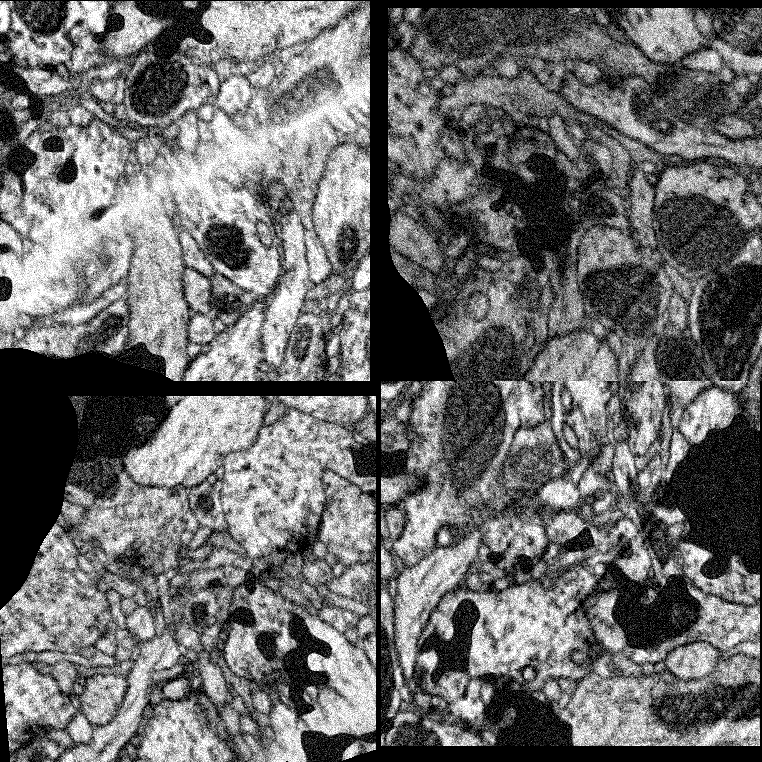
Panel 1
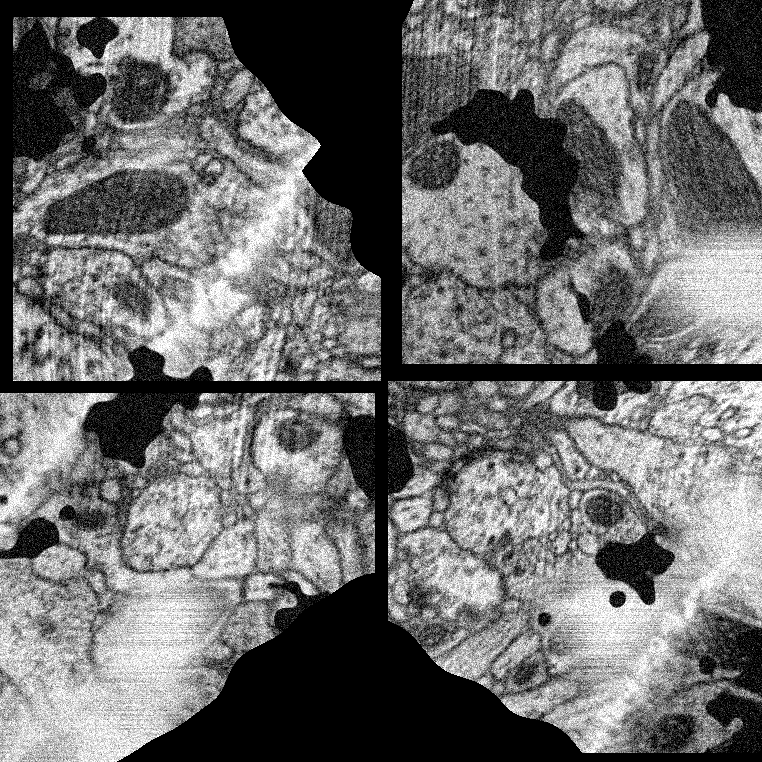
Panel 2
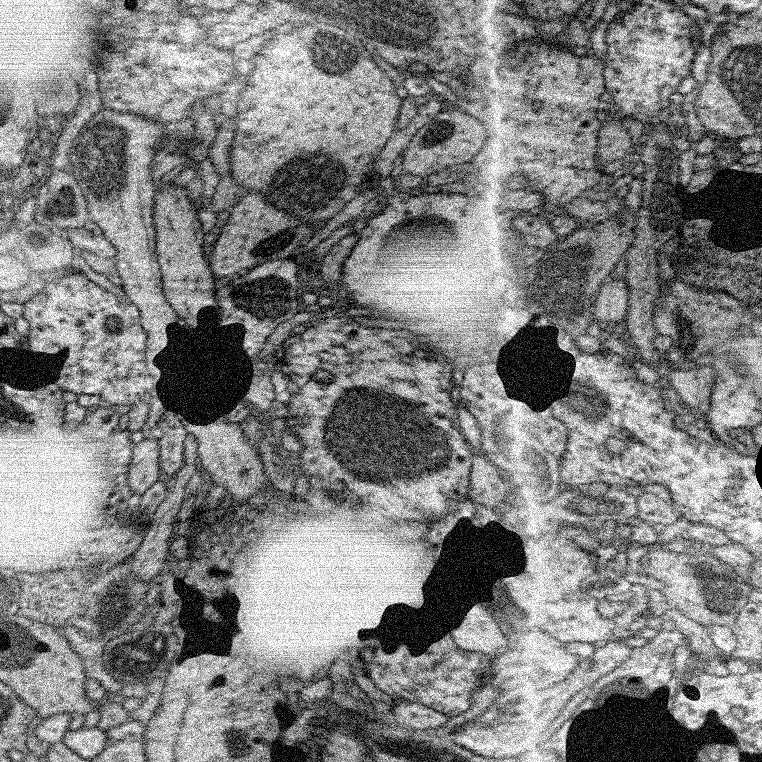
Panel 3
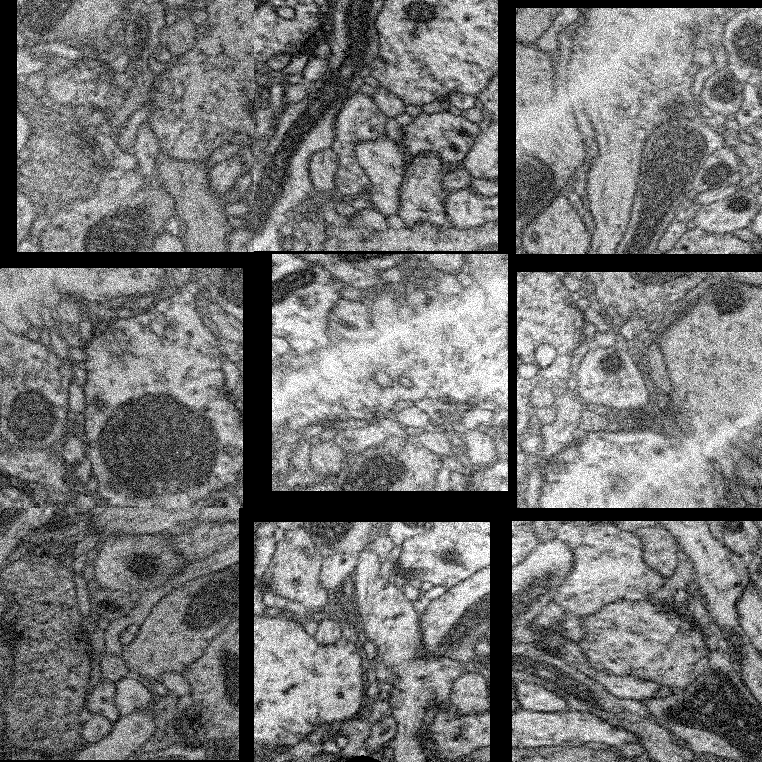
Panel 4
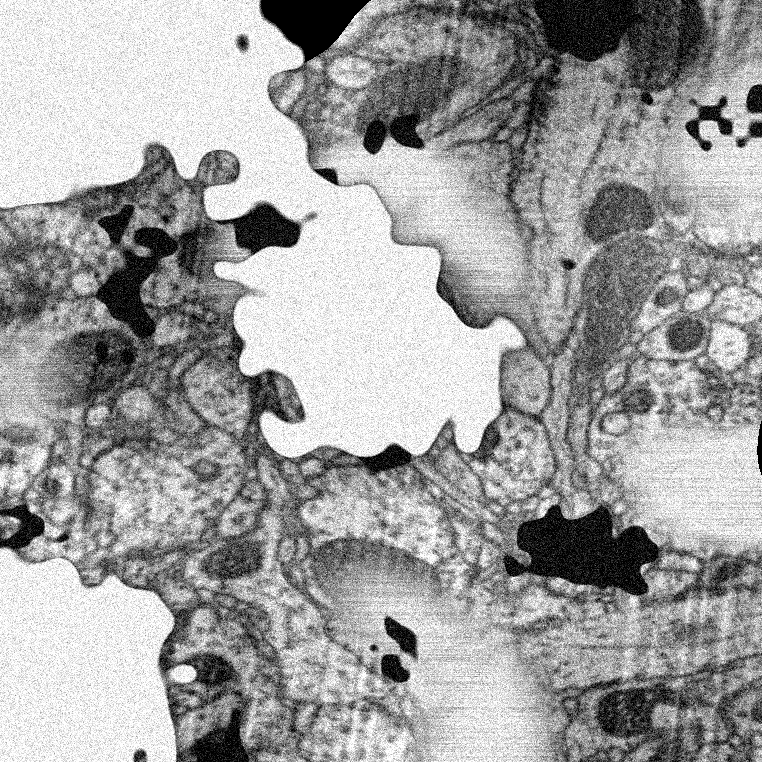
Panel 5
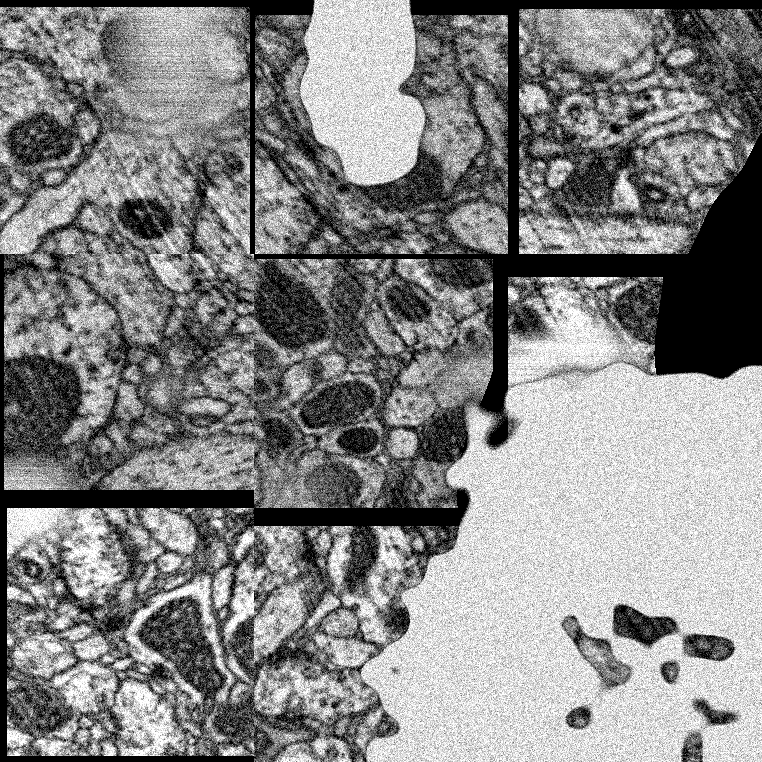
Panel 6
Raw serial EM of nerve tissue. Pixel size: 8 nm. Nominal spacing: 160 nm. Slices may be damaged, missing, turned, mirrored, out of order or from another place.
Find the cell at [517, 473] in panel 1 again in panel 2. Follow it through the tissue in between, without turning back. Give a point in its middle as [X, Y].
[176, 285]

